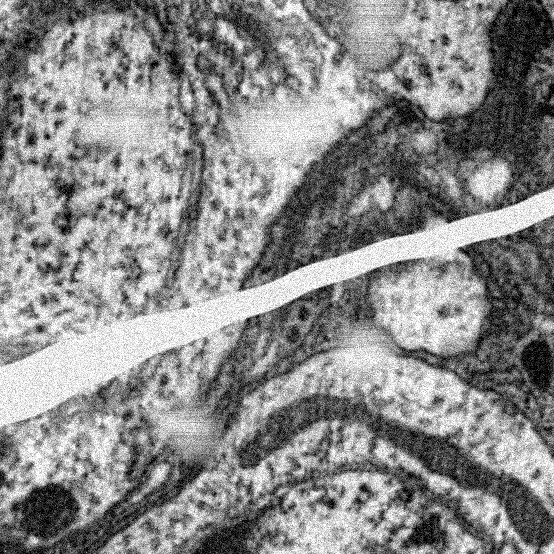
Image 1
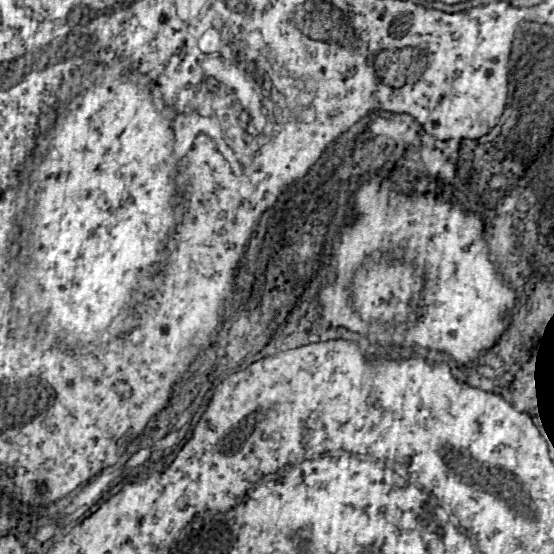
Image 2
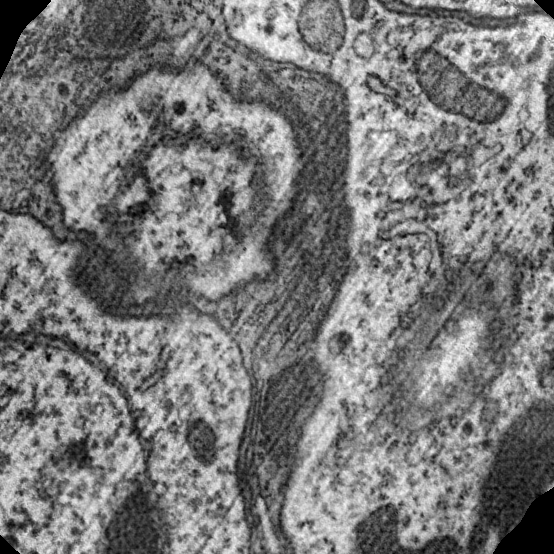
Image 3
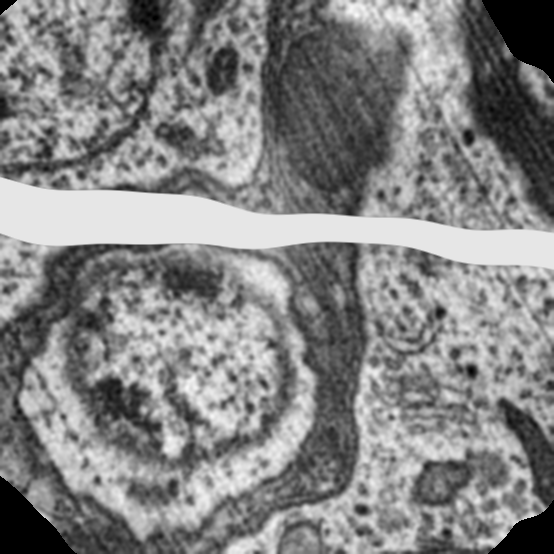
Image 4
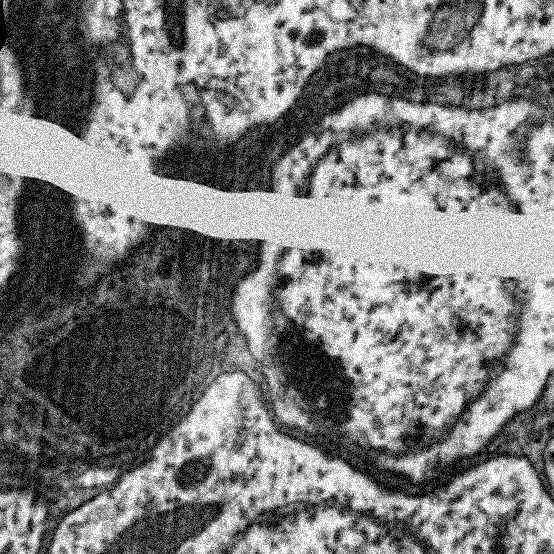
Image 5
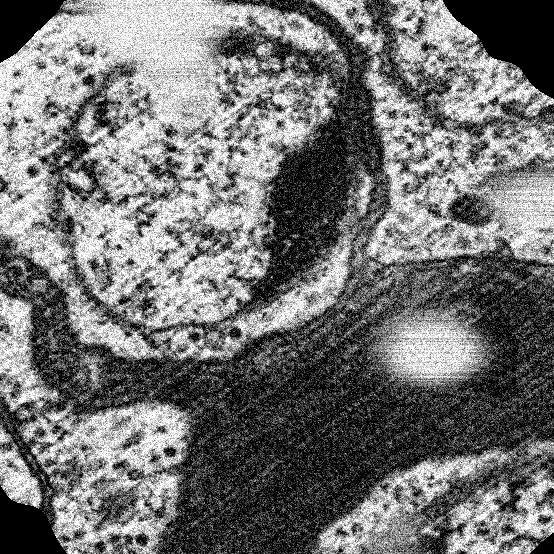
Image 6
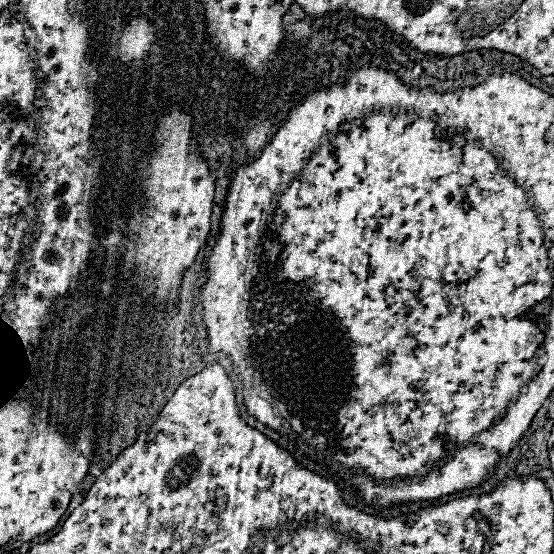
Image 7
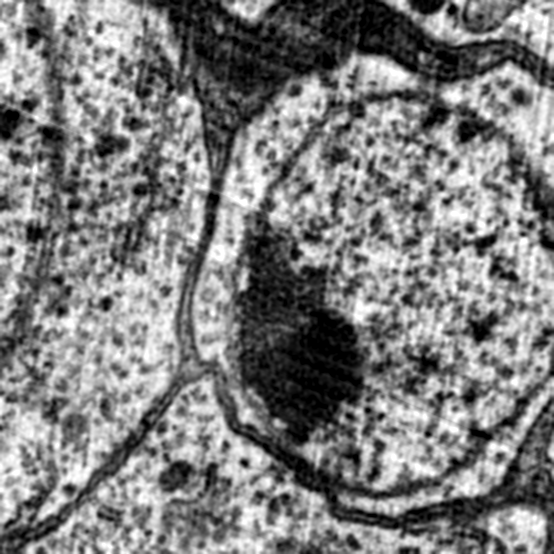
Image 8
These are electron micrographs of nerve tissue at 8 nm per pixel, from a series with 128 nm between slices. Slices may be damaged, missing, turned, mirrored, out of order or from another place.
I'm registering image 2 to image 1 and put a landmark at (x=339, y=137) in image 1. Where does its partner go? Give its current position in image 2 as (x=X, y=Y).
(x=344, y=153)

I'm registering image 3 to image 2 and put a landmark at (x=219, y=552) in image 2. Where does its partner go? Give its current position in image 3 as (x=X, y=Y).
(x=129, y=517)

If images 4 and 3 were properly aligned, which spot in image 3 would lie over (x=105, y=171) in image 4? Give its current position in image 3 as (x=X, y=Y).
(x=97, y=348)

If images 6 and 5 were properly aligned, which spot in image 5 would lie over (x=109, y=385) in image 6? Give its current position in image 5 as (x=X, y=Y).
(x=319, y=67)

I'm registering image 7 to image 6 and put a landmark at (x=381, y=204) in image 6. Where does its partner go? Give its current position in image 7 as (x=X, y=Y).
(x=257, y=402)

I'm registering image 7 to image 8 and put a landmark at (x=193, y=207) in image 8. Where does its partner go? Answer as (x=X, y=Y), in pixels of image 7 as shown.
(x=193, y=207)

